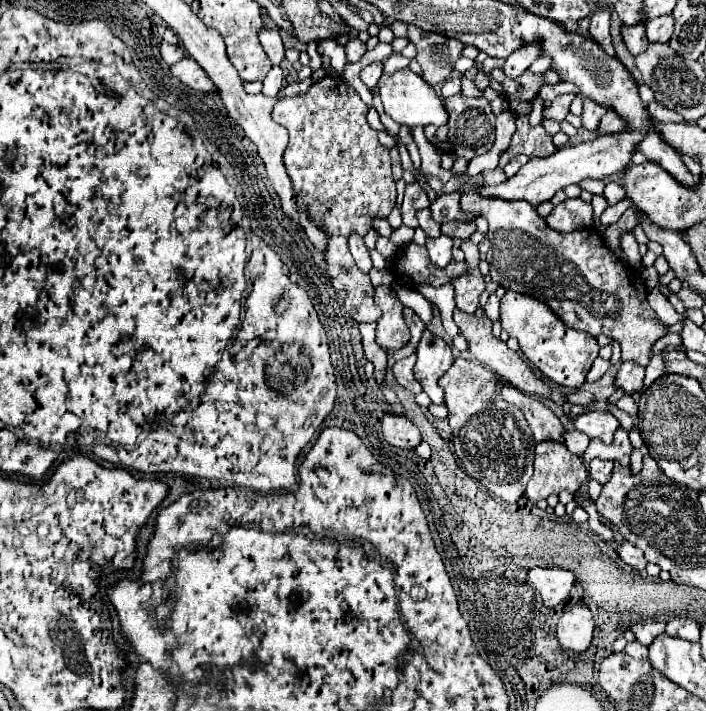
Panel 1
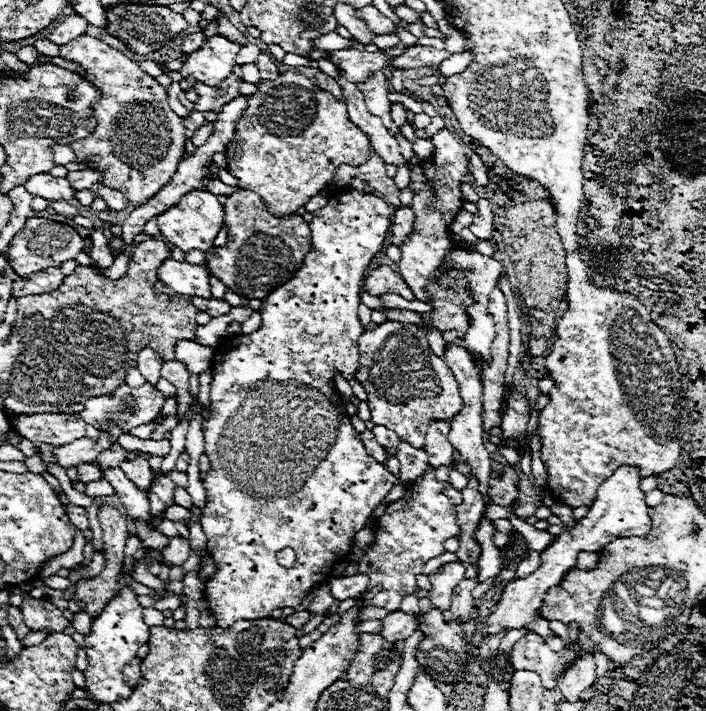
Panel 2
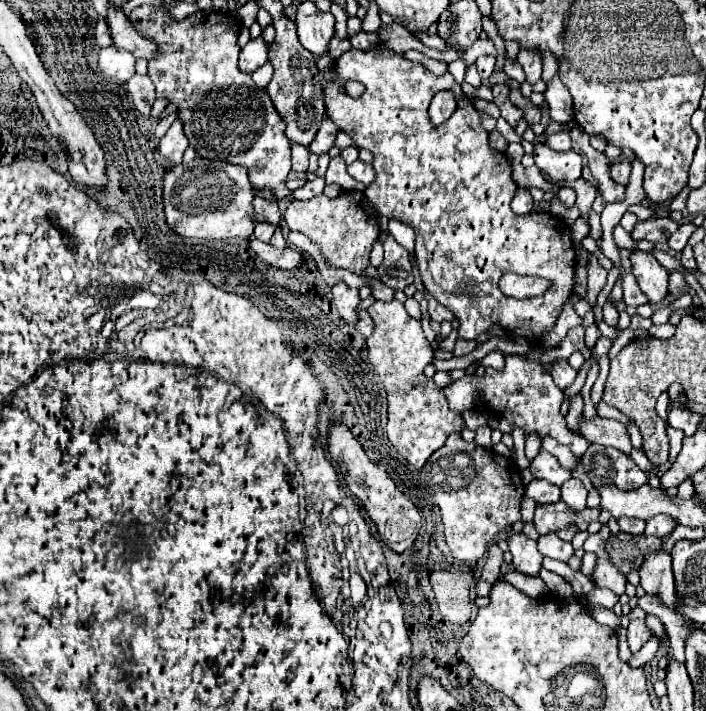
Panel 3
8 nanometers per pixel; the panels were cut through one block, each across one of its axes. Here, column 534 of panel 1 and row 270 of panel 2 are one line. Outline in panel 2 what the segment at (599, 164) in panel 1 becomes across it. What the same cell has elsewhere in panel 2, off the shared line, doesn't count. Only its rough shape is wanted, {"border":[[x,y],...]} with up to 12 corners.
{"border":[[166,258],[158,280],[176,294],[210,298],[204,266]]}

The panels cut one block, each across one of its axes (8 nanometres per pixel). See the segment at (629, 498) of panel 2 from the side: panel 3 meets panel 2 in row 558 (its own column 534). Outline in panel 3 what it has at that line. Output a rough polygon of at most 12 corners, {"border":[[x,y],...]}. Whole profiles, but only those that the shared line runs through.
{"border":[[518,532],[508,538],[518,572],[538,576],[544,556]]}

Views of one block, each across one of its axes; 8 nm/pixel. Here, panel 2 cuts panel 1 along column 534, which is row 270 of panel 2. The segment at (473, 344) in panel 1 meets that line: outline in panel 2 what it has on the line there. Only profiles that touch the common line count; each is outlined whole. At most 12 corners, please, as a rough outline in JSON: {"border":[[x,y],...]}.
{"border":[[390,266],[372,270],[364,290],[372,296],[398,294],[416,300],[410,286]]}

